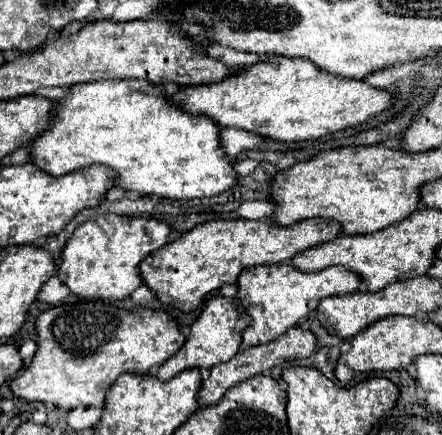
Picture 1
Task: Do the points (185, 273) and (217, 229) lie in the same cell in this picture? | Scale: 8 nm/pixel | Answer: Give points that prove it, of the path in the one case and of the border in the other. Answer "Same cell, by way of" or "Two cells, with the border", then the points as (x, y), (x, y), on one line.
Same cell, by way of (181, 249)

